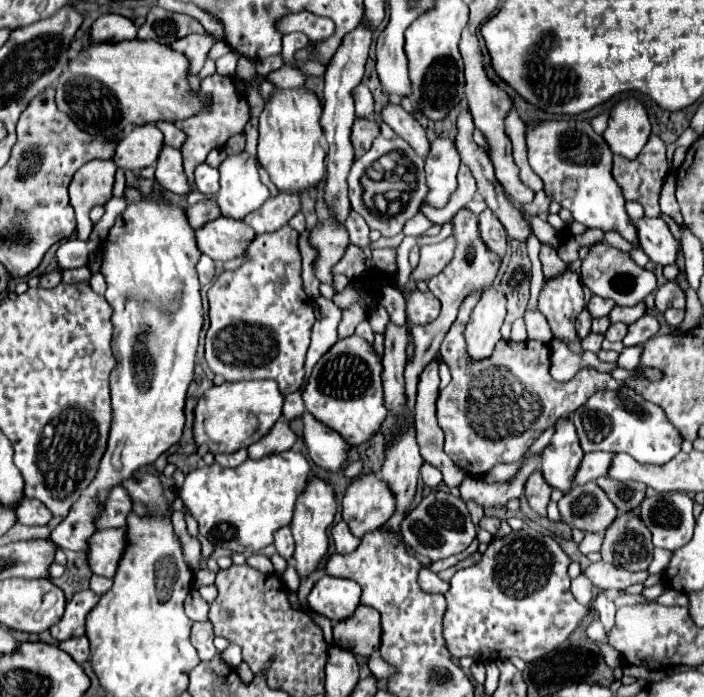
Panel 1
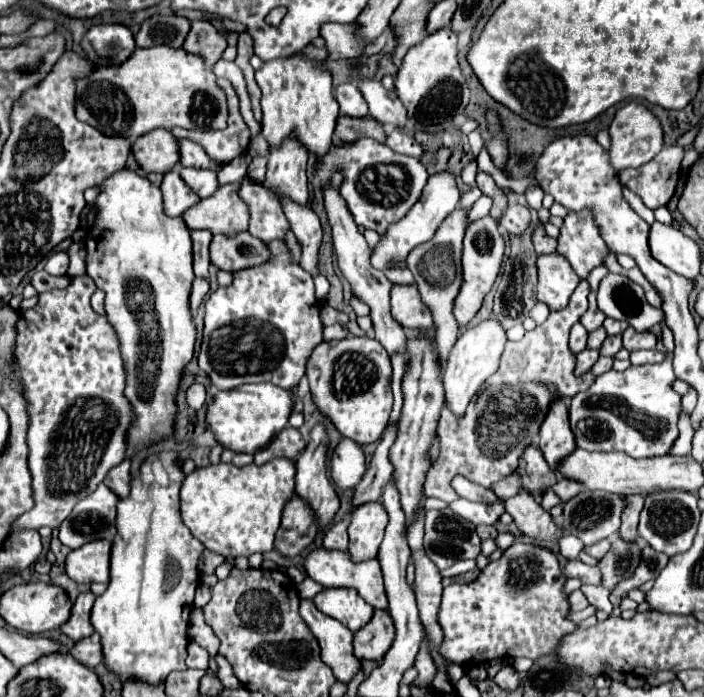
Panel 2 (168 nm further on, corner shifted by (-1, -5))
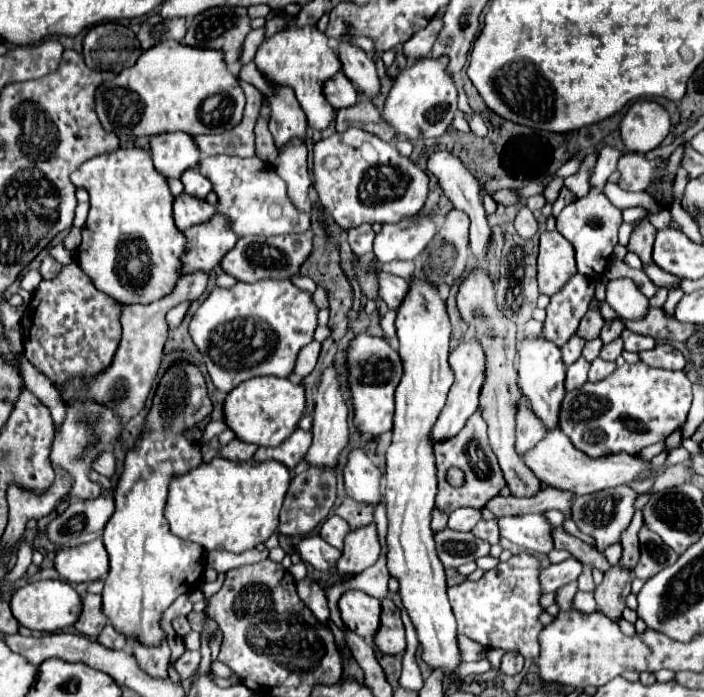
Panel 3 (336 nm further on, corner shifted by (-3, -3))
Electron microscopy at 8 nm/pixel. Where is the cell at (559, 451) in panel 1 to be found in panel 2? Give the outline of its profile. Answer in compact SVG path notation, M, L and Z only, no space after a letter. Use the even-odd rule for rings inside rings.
M558 398L552 402L546 420L540 426L540 450L546 456L546 462L552 470L562 464L570 452L574 452L574 434L570 432L570 420L568 420L568 402L564 398Z

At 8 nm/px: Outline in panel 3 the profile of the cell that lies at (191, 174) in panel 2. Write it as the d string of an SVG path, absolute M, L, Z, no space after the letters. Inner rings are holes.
M196 168L186 170L180 180L184 184L184 192L194 198L206 198L206 194L212 190L212 184L208 182L208 178L204 178Z

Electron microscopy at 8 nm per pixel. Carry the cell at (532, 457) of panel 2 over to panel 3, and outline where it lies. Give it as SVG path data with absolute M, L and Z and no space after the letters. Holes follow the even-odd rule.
M520 404L516 414L516 452L524 454L544 438L546 426L536 418L530 404Z

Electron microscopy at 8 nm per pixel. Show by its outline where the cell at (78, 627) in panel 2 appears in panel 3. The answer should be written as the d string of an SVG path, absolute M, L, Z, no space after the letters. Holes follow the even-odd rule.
M86 594L86 598L82 602L84 602L84 610L82 610L80 620L74 624L74 630L96 640L100 630L108 624L106 614L102 614L102 596L100 594Z

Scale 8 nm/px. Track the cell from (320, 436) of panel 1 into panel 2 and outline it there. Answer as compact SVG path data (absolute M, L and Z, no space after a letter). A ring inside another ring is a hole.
M344 438L330 454L330 476L340 490L354 488L364 474L364 450L354 440Z

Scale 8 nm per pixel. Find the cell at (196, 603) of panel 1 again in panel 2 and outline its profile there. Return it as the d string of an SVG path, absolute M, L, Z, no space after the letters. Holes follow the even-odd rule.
M194 608L192 614L190 614L188 636L190 636L190 640L194 640L194 642L198 642L200 646L204 646L212 656L218 652L220 640L218 640L218 636L214 634L214 630L206 624L206 620L204 620L200 608Z

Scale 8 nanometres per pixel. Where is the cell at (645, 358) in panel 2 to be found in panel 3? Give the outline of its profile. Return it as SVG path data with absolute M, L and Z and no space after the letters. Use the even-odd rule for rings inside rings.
M660 342L652 350L640 352L640 360L652 368L666 368L666 370L684 370L686 366L684 354L674 346L670 346L668 342Z

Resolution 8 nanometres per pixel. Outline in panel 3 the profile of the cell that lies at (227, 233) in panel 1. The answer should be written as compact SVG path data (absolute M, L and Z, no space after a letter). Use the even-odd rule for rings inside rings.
M312 230L302 234L282 234L282 236L244 236L236 242L236 246L224 256L220 264L222 270L234 276L240 282L256 282L256 280L290 280L298 274L300 266L308 260L312 252Z

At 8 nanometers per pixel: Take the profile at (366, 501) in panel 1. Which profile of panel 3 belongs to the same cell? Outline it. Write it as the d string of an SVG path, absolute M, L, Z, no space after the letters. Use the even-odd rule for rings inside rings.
M376 524L354 530L344 540L342 556L336 562L336 572L344 578L356 576L370 568L380 556L380 542L376 534Z

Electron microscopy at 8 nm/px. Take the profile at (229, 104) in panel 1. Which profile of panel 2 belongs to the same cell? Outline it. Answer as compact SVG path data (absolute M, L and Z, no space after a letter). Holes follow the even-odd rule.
M218 78L216 84L228 96L228 108L230 108L228 126L224 130L210 130L210 132L198 132L198 130L186 130L186 128L172 128L170 132L178 140L188 138L188 140L198 142L212 160L226 164L246 152L248 142L250 142L250 130L248 130L246 122L242 120L242 114L238 108L238 96L236 96L232 84L226 78Z

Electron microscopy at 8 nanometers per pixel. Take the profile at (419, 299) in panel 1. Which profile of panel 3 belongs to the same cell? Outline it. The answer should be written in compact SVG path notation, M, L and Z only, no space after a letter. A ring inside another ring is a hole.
M386 272L378 274L378 298L382 298L382 302L392 310L396 310L404 300L404 296L408 294L408 286L410 282L404 278Z

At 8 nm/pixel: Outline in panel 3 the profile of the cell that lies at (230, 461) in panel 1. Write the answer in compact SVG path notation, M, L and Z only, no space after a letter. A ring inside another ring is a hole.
M234 438L232 442L228 442L220 450L220 456L228 458L228 460L252 460L254 452L256 452L256 446L252 446L248 442L240 442L238 438Z

